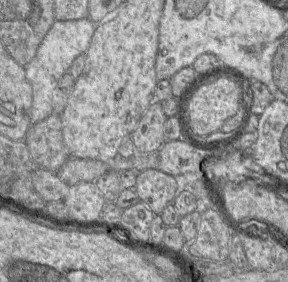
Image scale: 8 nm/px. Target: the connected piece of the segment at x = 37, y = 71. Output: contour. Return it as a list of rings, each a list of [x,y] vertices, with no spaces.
[[[88,17],[75,20],[55,20],[33,59],[24,66],[26,78],[32,86],[31,125],[46,119],[53,113],[54,89],[62,76],[68,72],[73,61],[79,55],[87,52],[95,28],[96,24]]]

